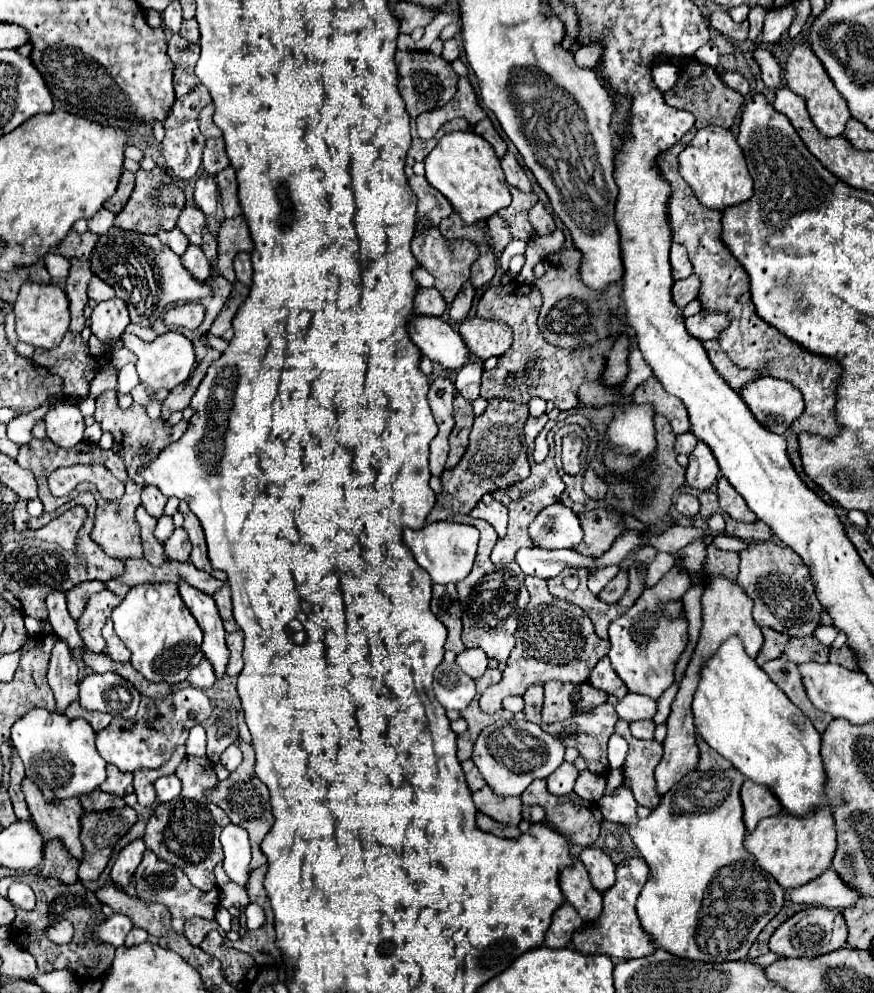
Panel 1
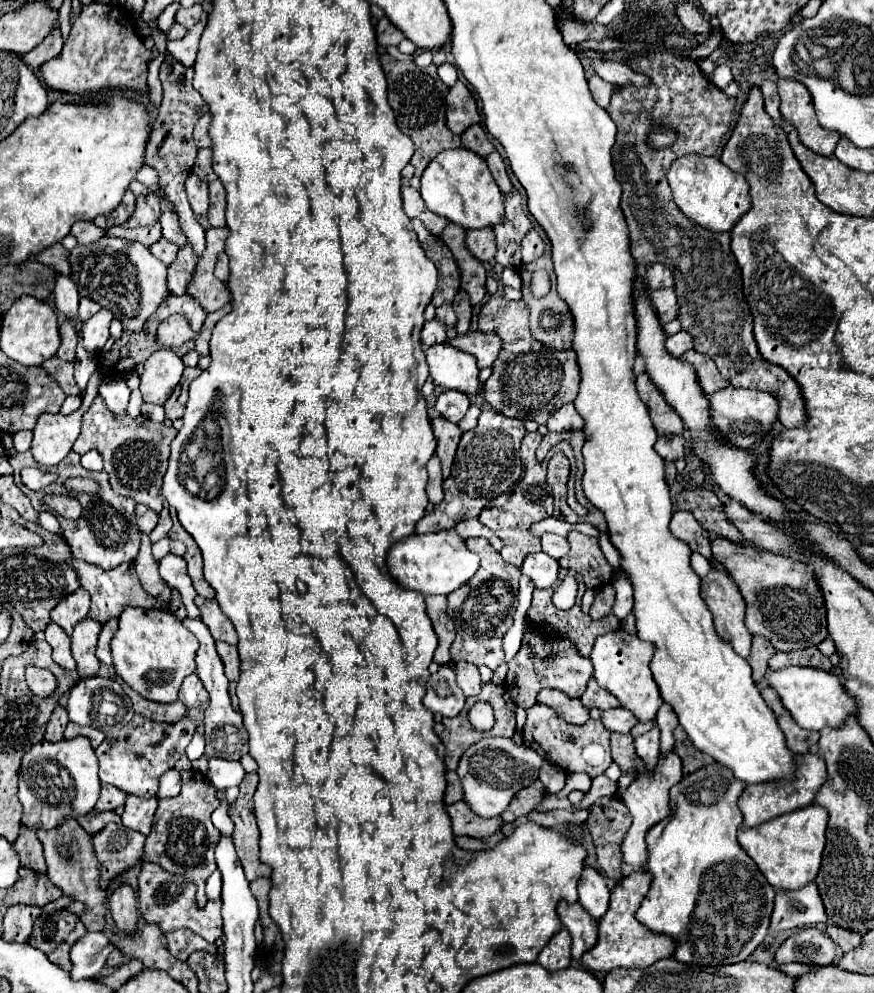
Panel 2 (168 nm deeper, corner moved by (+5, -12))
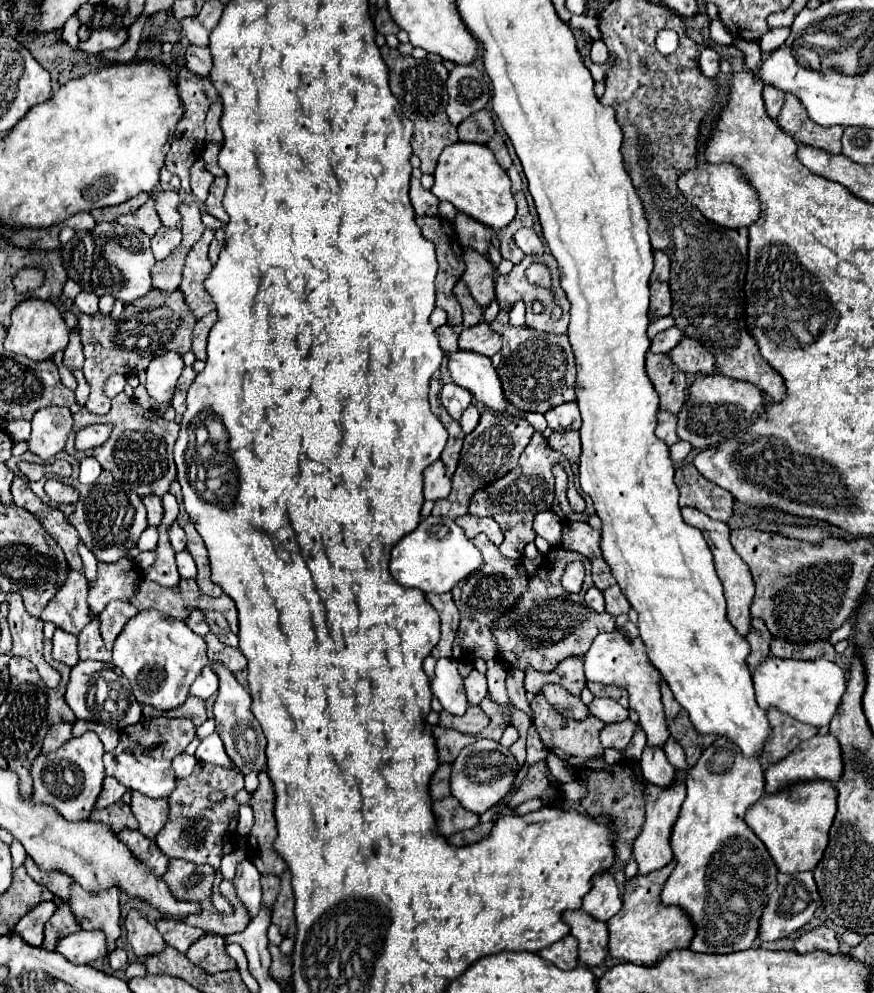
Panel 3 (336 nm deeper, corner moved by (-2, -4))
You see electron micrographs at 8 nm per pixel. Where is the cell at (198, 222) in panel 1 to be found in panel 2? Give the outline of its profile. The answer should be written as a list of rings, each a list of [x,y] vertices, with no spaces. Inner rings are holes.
[[[165,210],[165,212],[161,214],[159,222],[161,222],[161,232],[163,232],[163,238],[167,238],[167,240],[175,242],[177,246],[185,246],[187,238],[185,238],[185,234],[183,234],[183,230],[181,230],[181,226],[179,226],[177,214],[175,214],[173,210]]]

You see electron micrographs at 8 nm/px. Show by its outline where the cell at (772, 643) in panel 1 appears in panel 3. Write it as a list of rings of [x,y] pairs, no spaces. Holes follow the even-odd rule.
[[[752,620],[752,630],[746,638],[752,646],[752,654],[748,656],[748,666],[756,668],[760,662],[764,662],[770,656],[770,642],[772,642],[772,634],[768,632],[768,628],[762,624],[762,620]]]

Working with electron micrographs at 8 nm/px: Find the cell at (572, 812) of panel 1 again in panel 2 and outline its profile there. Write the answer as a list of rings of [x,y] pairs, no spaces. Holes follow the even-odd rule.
[[[535,780],[535,784],[529,784],[529,788],[523,788],[521,792],[517,792],[517,796],[513,796],[509,808],[501,814],[501,818],[505,822],[515,822],[521,816],[527,816],[535,804],[539,804],[545,796],[545,788],[539,780]]]

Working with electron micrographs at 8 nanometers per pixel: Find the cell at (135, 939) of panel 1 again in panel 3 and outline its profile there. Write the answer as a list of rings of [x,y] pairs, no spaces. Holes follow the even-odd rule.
[[[116,948],[114,952],[112,952],[112,956],[108,956],[108,960],[110,960],[110,966],[114,968],[114,970],[118,970],[118,968],[124,968],[126,966],[126,950],[124,948]]]

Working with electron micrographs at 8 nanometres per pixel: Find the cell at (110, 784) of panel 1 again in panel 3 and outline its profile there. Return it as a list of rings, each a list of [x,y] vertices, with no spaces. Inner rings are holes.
[[[106,776],[106,778],[104,778],[104,790],[102,790],[102,792],[100,792],[100,796],[98,796],[96,808],[106,808],[106,806],[110,806],[110,804],[118,802],[126,790],[128,790],[128,788],[126,788],[126,786],[122,786],[122,784],[118,784],[118,780],[116,780],[116,778]]]

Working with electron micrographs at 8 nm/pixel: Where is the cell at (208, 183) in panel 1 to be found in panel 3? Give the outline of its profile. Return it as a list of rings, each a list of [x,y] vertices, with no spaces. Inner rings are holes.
[[[198,158],[192,168],[190,168],[190,184],[192,184],[192,194],[196,196],[198,202],[206,202],[208,196],[208,188],[212,184],[214,176],[204,168],[202,158]]]

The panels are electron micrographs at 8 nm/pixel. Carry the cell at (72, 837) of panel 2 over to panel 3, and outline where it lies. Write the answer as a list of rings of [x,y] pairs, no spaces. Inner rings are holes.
[[[72,882],[68,904],[84,930],[98,928],[106,934],[108,952],[112,952],[116,948],[114,942],[120,936],[120,908],[118,908],[116,886],[92,894],[86,892],[80,884]]]

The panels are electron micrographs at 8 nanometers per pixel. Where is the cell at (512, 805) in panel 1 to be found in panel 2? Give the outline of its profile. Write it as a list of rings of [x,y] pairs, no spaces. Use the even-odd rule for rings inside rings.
[[[457,802],[457,804],[449,804],[447,814],[451,818],[451,828],[455,836],[471,836],[471,838],[485,838],[491,836],[495,832],[499,832],[499,824],[501,818],[479,818],[475,816],[469,806],[465,802]]]

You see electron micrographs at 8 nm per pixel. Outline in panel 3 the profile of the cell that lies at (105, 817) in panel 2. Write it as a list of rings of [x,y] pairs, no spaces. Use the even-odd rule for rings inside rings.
[[[116,802],[116,804],[112,804],[108,808],[102,808],[102,810],[94,808],[90,818],[96,820],[96,822],[102,822],[106,826],[110,826],[114,832],[118,832],[122,828],[138,828],[138,822],[132,816],[130,806],[124,804],[124,802]]]

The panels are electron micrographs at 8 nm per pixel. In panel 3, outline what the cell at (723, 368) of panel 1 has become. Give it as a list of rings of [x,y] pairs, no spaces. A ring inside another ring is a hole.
[[[684,338],[670,352],[670,358],[684,374],[692,374],[692,376],[716,374],[716,360],[714,360],[712,352],[708,352],[698,340]]]

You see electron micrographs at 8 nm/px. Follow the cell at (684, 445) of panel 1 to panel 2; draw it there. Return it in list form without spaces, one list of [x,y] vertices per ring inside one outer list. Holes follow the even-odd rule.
[[[659,436],[655,450],[659,452],[661,458],[675,462],[683,458],[683,444],[685,444],[683,436]]]

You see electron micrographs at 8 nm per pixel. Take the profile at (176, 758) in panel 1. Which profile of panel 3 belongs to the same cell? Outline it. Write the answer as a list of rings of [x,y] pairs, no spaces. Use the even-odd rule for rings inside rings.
[[[132,792],[132,802],[130,802],[132,814],[138,820],[138,830],[154,840],[158,830],[166,824],[168,818],[168,802],[164,798],[148,798],[140,792]]]

